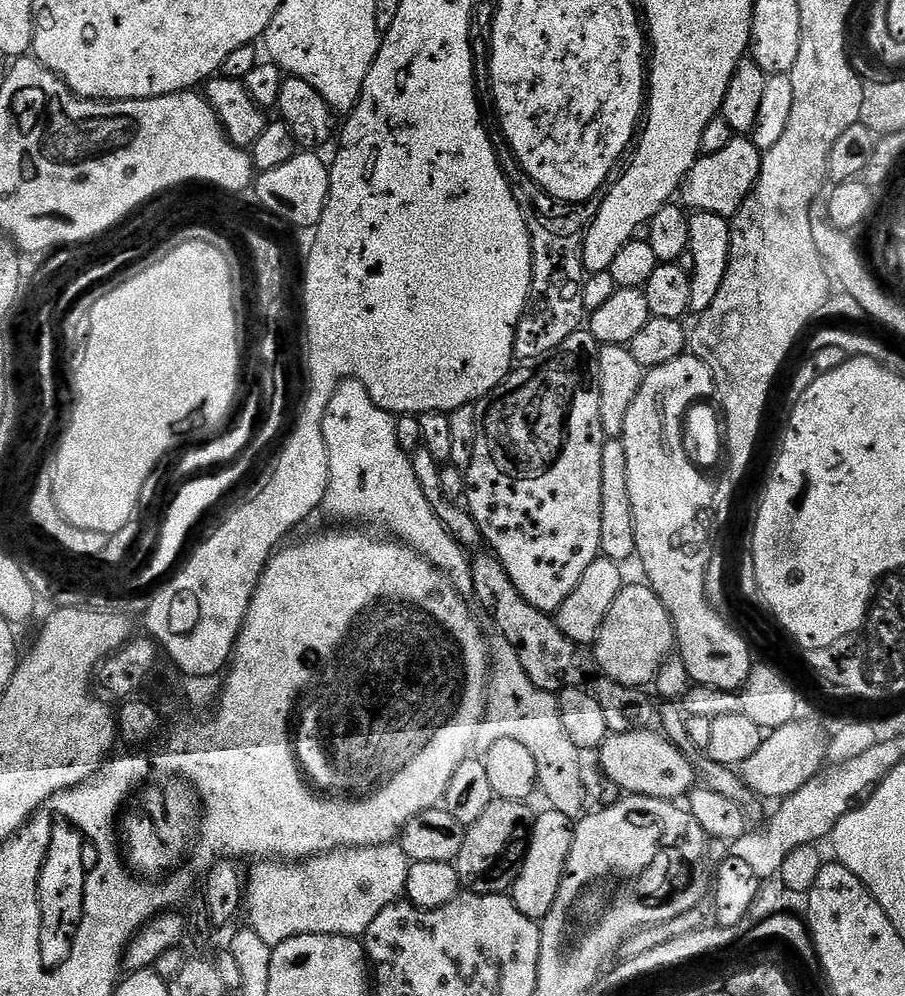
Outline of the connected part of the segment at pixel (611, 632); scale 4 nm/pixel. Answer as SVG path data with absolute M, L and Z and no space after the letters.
M625 583L618 598L614 598L614 606L610 606L610 614L606 614L604 625L600 627L600 632L594 641L594 655L600 663L600 669L614 682L631 688L644 688L651 685L660 667L673 655L677 647L676 628L672 624L672 618L666 606L662 606L658 594L654 594L654 590L648 587L647 583L639 583Z

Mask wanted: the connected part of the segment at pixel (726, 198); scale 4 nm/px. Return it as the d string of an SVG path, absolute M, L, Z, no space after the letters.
M744 134L733 138L730 146L718 150L718 154L701 155L680 185L678 196L683 207L692 212L718 214L729 218L735 216L758 182L761 159L762 153L756 149L751 138Z

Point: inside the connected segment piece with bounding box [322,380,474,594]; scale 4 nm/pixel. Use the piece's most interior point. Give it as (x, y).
(372, 481)

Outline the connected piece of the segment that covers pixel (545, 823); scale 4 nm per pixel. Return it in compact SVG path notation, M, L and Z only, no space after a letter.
M545 810L537 815L520 877L516 879L516 885L510 893L514 906L518 906L518 910L522 910L526 918L539 922L546 918L546 914L550 914L554 898L558 898L560 883L564 881L564 871L572 849L573 831L574 821L566 818L566 814Z

